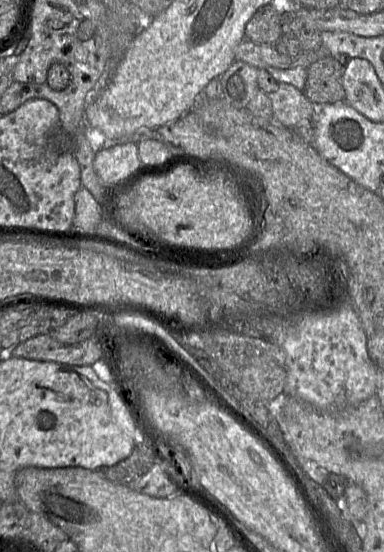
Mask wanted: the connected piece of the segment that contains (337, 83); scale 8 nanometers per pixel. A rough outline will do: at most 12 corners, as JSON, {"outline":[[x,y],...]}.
{"outline":[[330,55],[307,67],[316,106],[345,103],[344,70]]}

